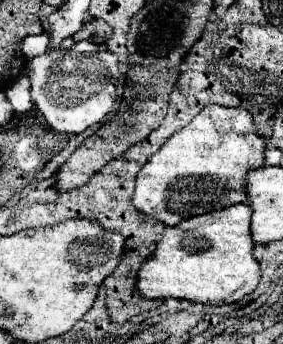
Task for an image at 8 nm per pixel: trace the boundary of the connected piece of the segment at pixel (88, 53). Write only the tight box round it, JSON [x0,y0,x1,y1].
[26,43,120,133]

